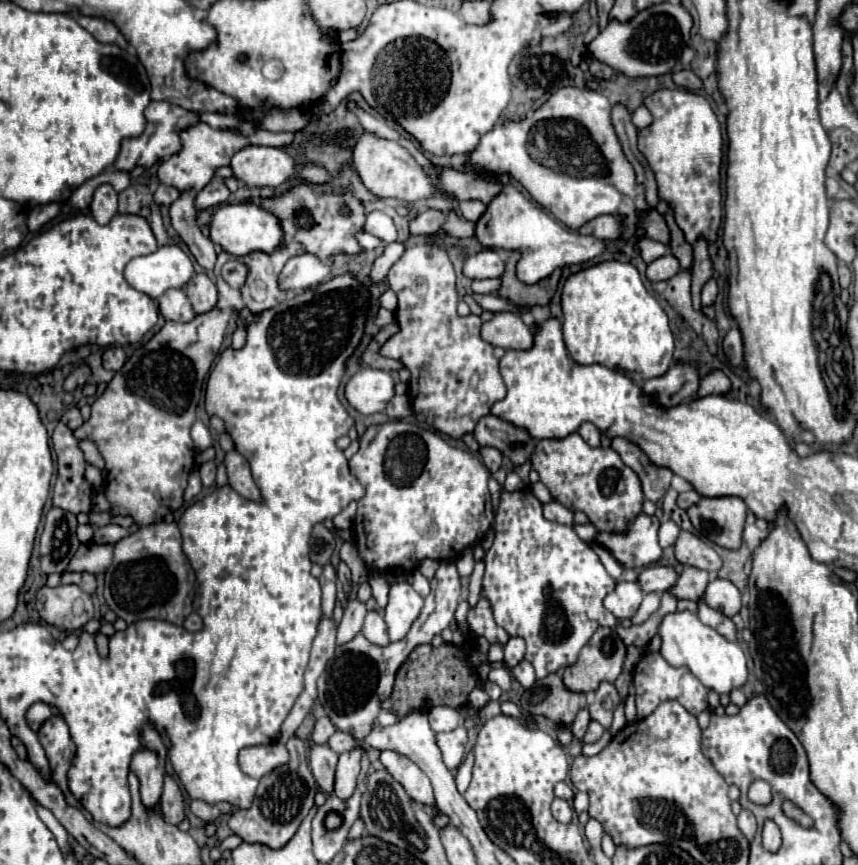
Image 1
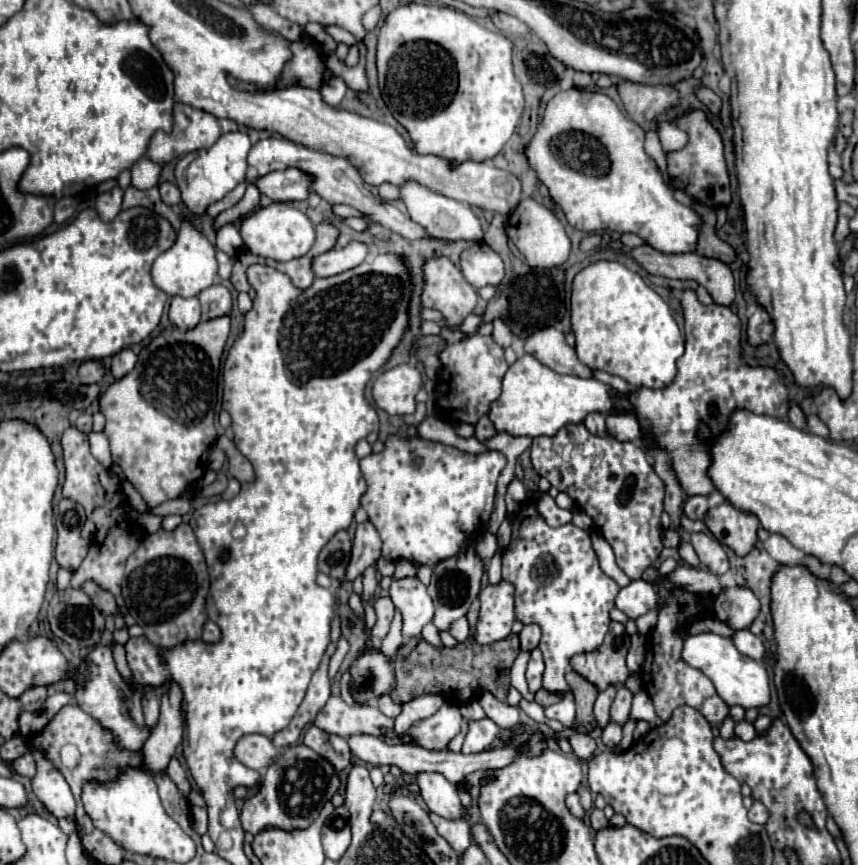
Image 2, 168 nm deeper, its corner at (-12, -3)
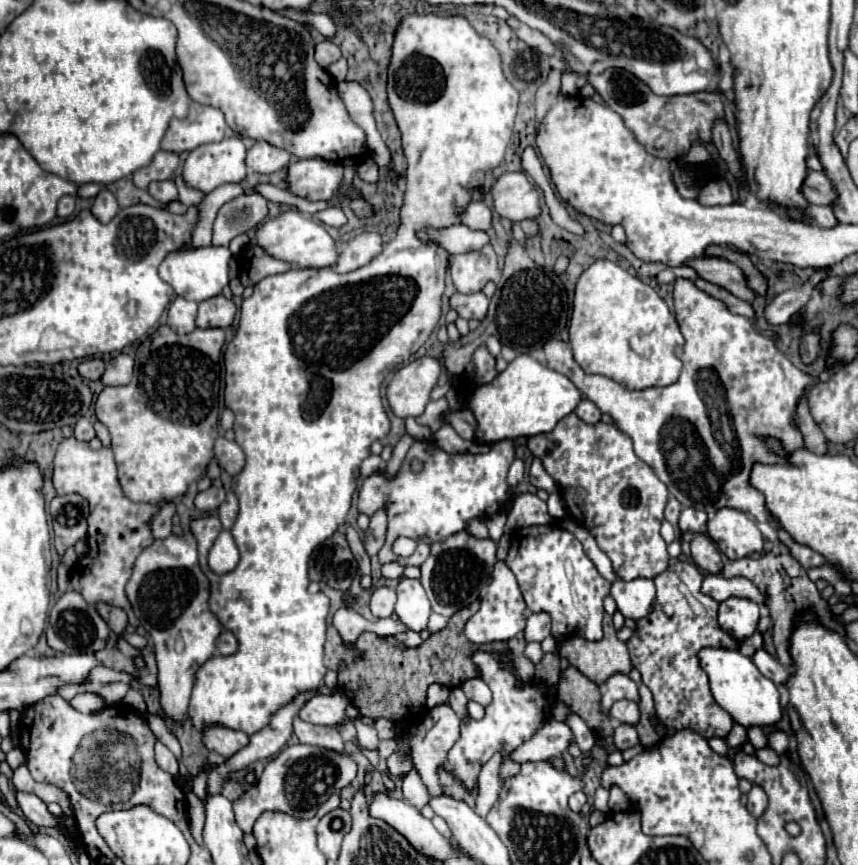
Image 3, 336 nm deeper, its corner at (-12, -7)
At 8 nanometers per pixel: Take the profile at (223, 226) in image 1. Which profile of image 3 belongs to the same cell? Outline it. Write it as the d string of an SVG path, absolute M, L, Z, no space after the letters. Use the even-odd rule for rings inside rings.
M287 210L275 218L261 222L257 226L255 240L269 256L277 260L285 260L297 268L325 268L325 266L333 266L337 258L335 242L327 234L327 230L319 222L297 210Z

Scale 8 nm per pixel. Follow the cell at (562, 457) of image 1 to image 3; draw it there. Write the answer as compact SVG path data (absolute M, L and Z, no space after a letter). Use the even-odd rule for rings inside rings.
M569 414L551 434L527 438L527 448L543 462L547 474L559 486L569 514L593 534L621 580L655 578L667 568L669 554L659 528L669 490L637 458L633 442L619 428L603 422L587 426L577 414Z

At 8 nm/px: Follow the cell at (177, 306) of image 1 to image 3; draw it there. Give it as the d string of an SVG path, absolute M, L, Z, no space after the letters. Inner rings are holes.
M177 296L169 306L167 326L177 334L189 334L191 330L195 330L195 318L197 318L197 304Z

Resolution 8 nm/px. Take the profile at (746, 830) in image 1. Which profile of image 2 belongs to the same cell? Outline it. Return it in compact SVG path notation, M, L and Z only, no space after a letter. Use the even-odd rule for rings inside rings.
M753 800L753 806L749 810L749 818L753 822L757 822L757 824L765 824L767 818L769 818L769 812L767 812L767 808L759 800Z

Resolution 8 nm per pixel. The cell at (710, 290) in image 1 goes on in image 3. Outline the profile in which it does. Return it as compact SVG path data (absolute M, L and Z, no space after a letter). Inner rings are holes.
M701 256L701 258L689 260L685 266L693 268L699 278L703 278L703 280L719 286L719 288L725 288L727 292L731 292L733 296L737 296L737 298L741 298L741 300L751 302L753 296L755 296L755 294L747 288L745 278L743 278L743 272L741 272L735 264L731 264L729 260Z

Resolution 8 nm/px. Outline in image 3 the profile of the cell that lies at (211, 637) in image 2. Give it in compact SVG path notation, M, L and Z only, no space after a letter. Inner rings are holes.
M223 630L217 638L217 652L223 654L223 656L229 656L237 650L237 640L235 636L229 632L229 630Z

